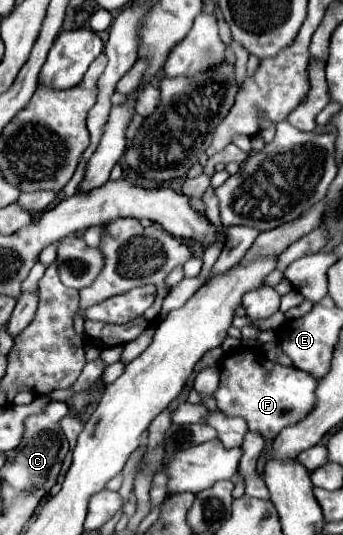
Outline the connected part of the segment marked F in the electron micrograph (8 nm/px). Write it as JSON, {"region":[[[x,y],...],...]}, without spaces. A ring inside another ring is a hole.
{"region":[[[236,348],[220,360],[220,386],[214,398],[224,414],[244,418],[252,432],[260,432],[266,440],[272,440],[282,428],[302,420],[314,408],[316,386],[318,380],[304,370],[270,362],[250,348]]]}

